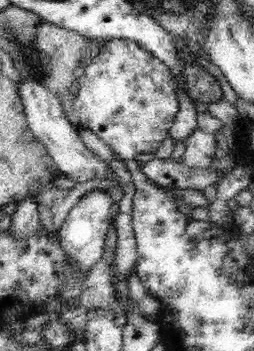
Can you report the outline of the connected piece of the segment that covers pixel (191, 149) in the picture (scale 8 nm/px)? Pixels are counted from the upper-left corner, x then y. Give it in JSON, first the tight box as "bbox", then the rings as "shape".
{"bbox":[182,126,216,170],"shape":[[[196,126],[196,130],[188,136],[185,144],[185,153],[182,156],[182,162],[190,168],[198,170],[208,170],[212,168],[214,163],[214,153],[216,152],[216,139],[210,132],[200,130]]]}

